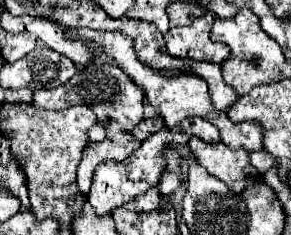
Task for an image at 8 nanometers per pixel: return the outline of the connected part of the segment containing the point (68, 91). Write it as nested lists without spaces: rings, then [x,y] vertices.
[[[91,63],[87,71],[79,71],[69,83],[63,87],[51,89],[51,91],[33,91],[33,107],[45,109],[45,111],[63,111],[69,109],[69,105],[79,105],[85,103],[87,107],[93,109],[97,119],[107,127],[107,139],[101,143],[91,143],[83,151],[83,159],[77,169],[77,185],[83,195],[89,193],[91,187],[91,177],[95,167],[101,161],[113,159],[113,161],[123,161],[127,159],[133,149],[139,147],[135,137],[131,135],[133,127],[143,119],[143,91],[117,67],[117,65],[107,65],[107,63]]]

